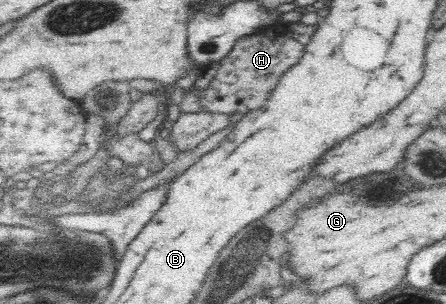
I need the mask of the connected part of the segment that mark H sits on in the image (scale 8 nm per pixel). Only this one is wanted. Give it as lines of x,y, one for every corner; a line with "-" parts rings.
300,20
280,22
240,40
219,62
219,68
208,86
197,91
200,112
248,115
260,109
283,74
300,62
314,28

